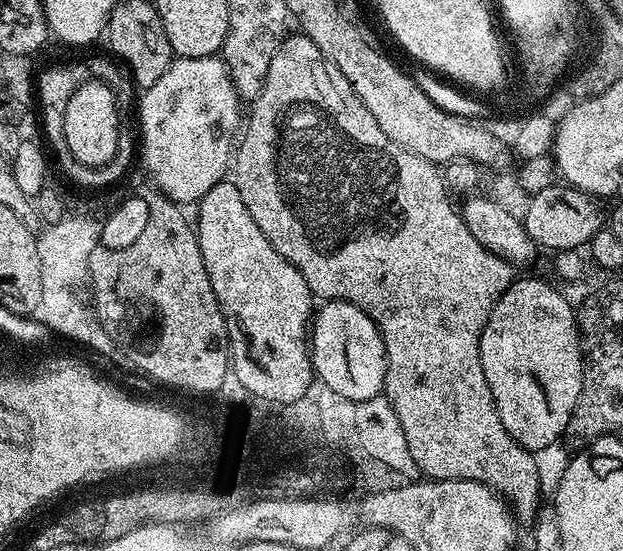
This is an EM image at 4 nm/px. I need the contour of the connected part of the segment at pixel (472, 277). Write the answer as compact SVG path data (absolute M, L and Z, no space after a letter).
M301 34L287 35L276 50L272 62L268 66L266 86L262 95L252 102L248 119L244 124L244 135L237 141L236 155L232 160L232 179L236 190L240 190L240 198L244 198L244 206L248 206L248 214L264 230L264 238L272 242L272 246L300 274L304 274L304 282L308 282L311 293L319 301L347 300L355 304L382 333L382 341L386 347L386 387L384 395L395 408L396 415L408 440L409 453L415 459L423 477L432 480L471 480L488 486L498 493L510 505L519 521L533 521L540 507L538 495L542 492L542 476L538 473L535 453L520 446L508 430L504 430L504 422L500 422L500 414L496 410L496 402L492 398L492 390L488 390L488 378L484 378L484 366L480 362L480 338L496 302L505 294L516 279L515 265L504 258L492 254L492 250L484 250L476 238L472 238L468 226L464 226L459 209L450 201L451 193L446 187L446 181L439 165L430 160L420 158L409 152L407 148L396 146L380 130L380 122L372 118L372 114L360 102L358 95L350 89L350 84L340 74L335 64L326 59L326 55L312 42L312 38Z

